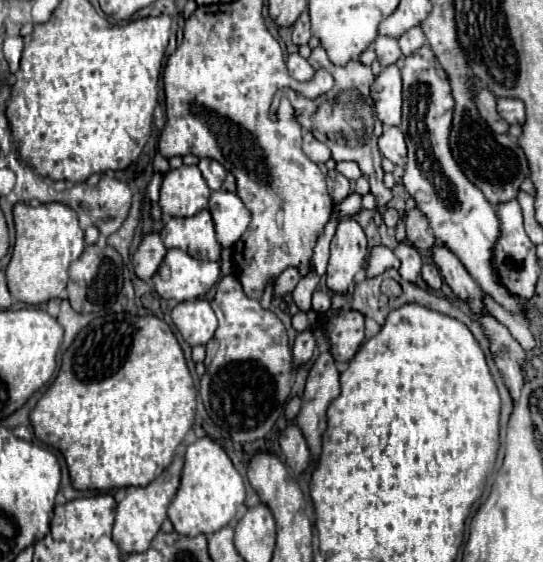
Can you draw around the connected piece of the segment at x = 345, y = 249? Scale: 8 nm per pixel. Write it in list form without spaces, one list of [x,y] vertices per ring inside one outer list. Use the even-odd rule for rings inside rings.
[[[342,219],[338,223],[336,235],[330,245],[330,261],[328,261],[328,273],[326,273],[328,289],[334,293],[346,293],[348,287],[354,283],[354,277],[362,271],[366,255],[368,255],[368,247],[366,247],[364,229],[354,219]]]

